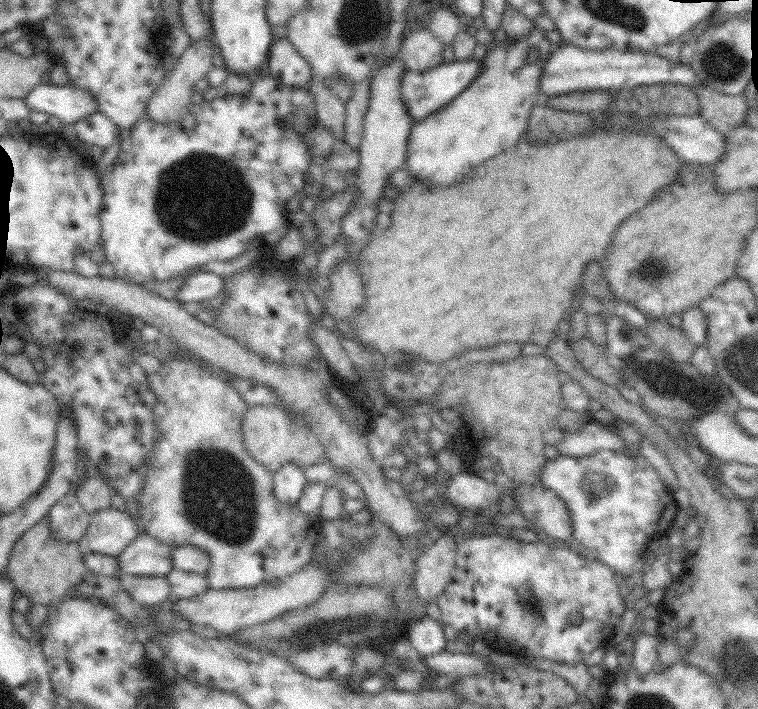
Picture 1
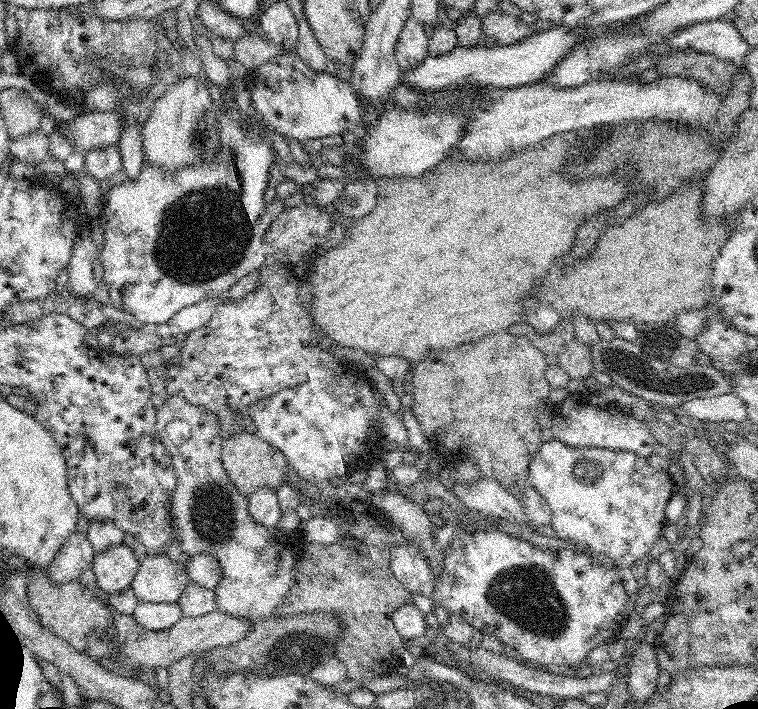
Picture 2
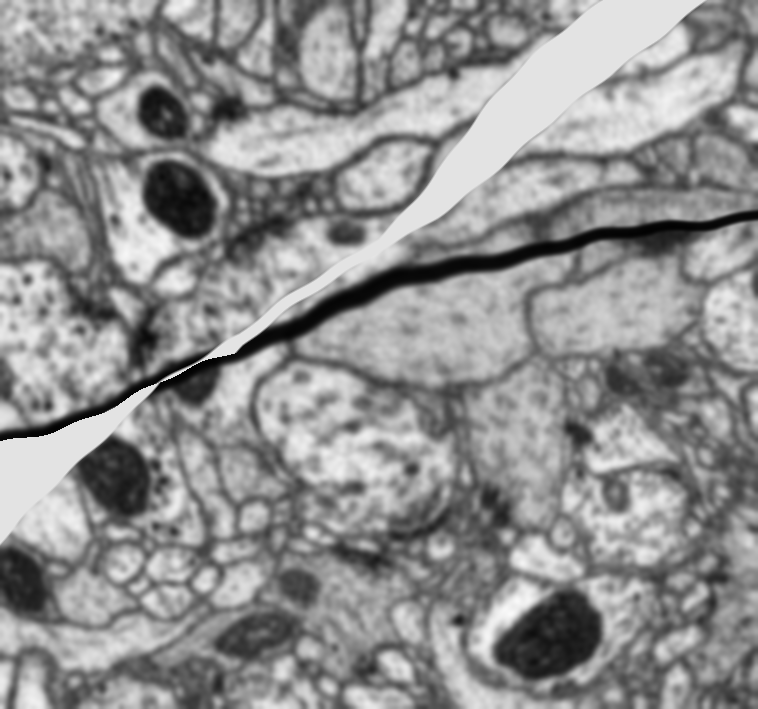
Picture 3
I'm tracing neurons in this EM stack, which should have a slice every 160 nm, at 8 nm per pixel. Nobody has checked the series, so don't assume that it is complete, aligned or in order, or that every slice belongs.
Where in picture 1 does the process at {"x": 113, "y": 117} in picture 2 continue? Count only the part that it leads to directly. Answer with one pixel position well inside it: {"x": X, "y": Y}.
{"x": 70, "y": 104}

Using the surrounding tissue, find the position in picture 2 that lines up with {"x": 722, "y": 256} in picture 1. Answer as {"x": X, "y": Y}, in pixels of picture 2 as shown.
{"x": 722, "y": 268}

